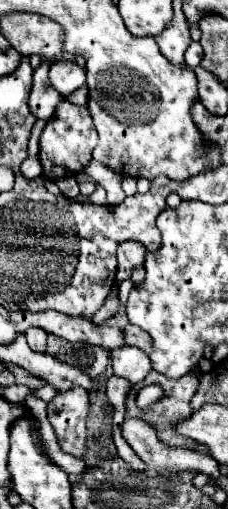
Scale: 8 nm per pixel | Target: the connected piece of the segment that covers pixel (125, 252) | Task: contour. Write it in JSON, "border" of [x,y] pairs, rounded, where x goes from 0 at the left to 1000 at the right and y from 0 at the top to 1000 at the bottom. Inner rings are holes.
{"border":[[[548,472],[548,475],[522,479],[513,495],[522,495],[522,530],[513,530],[513,538],[522,538],[522,554],[539,554],[548,546],[575,542],[575,530],[592,523],[627,519],[636,491],[627,491],[627,483],[610,475]]]}

